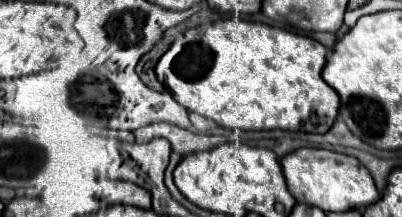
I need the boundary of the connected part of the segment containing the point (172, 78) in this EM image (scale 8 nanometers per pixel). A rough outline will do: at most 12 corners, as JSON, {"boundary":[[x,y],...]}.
{"boundary":[[233,17],[155,73],[221,127],[325,133],[319,41]]}

